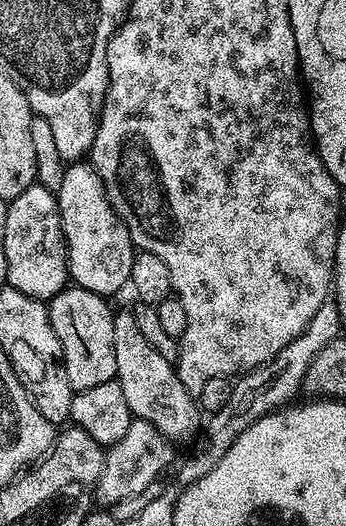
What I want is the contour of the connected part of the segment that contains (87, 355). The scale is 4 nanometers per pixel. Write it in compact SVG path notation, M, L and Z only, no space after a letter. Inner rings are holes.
M67 287L50 302L50 322L60 339L62 358L66 361L68 383L75 391L113 381L117 375L115 348L112 345L113 317L111 302L87 289Z

